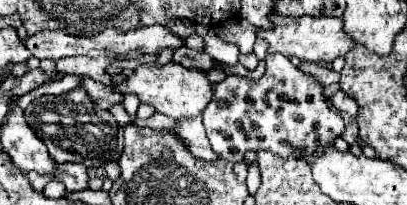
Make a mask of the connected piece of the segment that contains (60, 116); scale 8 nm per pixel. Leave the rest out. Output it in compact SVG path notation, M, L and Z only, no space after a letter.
M77 87L61 95L43 95L33 103L33 131L49 147L51 157L59 163L81 163L87 169L103 167L121 157L121 127L109 111L99 109L85 89Z

